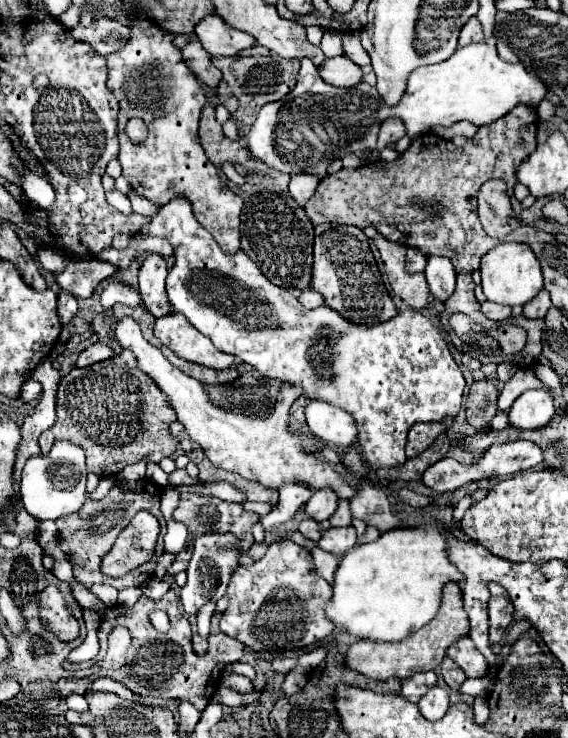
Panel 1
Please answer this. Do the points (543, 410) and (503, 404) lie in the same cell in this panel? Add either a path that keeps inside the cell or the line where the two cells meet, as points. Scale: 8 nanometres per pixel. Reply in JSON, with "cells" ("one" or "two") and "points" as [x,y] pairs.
{"cells":"two","points":[[508,412],[515,403],[515,400],[523,392],[529,390],[546,390],[546,392],[549,392],[554,397]]}

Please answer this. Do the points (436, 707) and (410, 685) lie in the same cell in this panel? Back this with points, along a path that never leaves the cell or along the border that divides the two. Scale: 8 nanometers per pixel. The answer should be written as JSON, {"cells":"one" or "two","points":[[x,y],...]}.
{"cells":"two","points":[[417,703],[419,703],[419,700],[427,693],[427,690],[429,690],[429,688],[432,688],[433,686],[437,685]]}

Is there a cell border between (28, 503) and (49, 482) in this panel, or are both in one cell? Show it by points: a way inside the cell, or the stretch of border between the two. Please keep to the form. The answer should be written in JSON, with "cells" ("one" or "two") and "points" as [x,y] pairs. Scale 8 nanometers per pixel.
{"cells":"one","points":[[38,493]]}

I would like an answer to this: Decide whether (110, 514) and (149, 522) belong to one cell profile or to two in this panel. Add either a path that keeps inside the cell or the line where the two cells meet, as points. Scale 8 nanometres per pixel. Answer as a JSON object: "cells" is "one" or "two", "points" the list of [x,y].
{"cells":"two","points":[[101,568],[103,558],[112,550],[117,536],[130,524],[130,521],[139,510],[148,510],[159,522]]}

